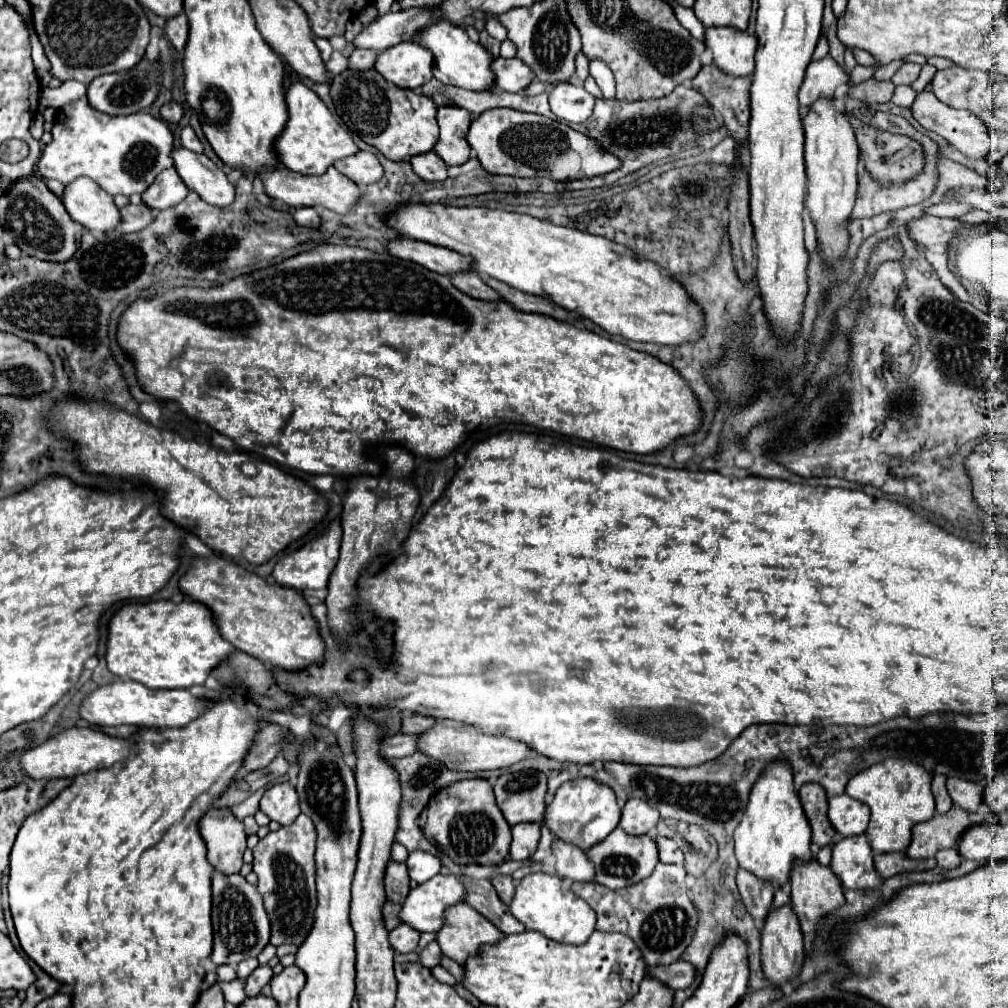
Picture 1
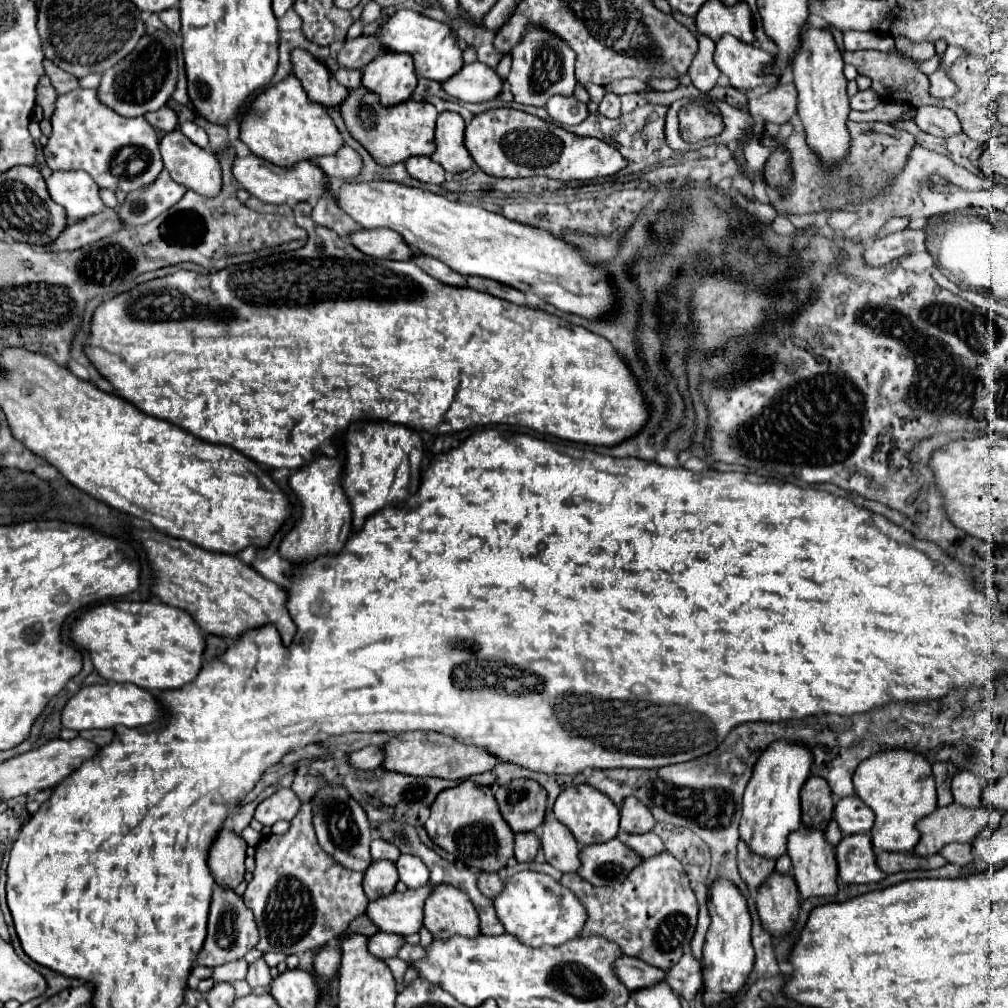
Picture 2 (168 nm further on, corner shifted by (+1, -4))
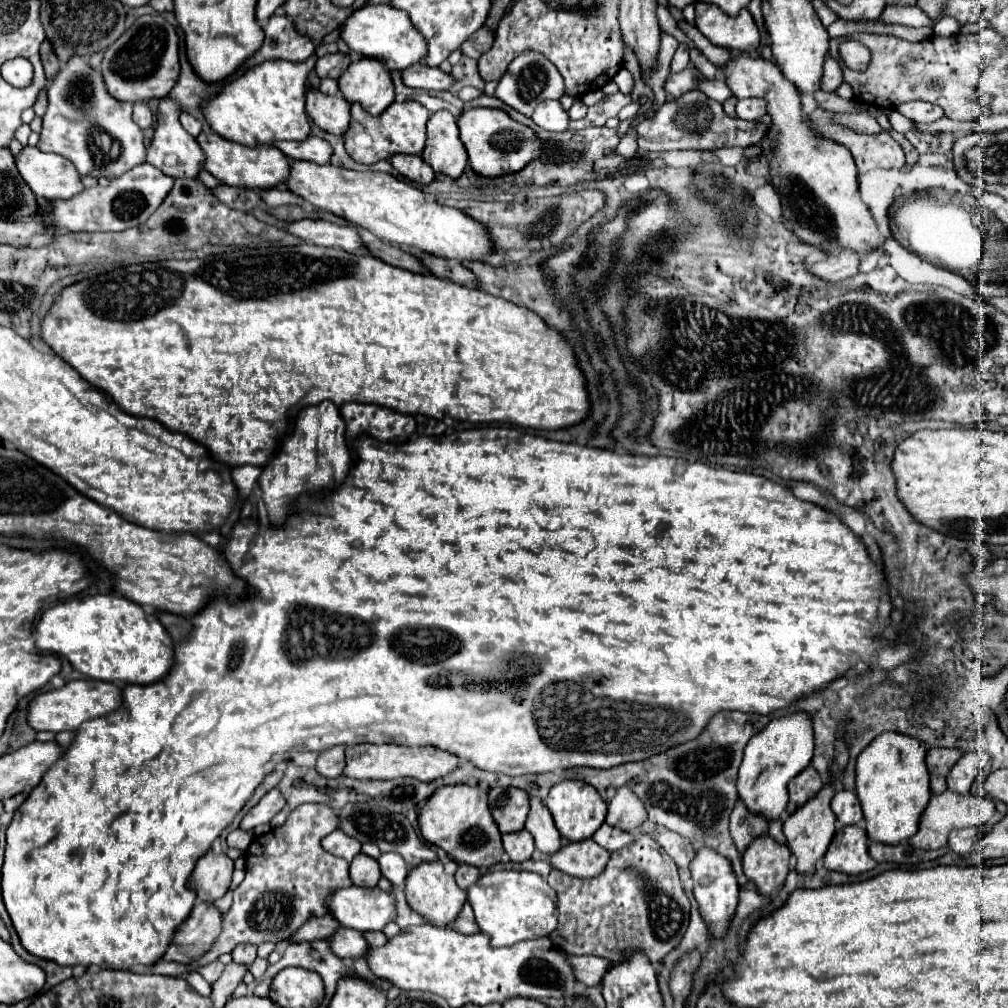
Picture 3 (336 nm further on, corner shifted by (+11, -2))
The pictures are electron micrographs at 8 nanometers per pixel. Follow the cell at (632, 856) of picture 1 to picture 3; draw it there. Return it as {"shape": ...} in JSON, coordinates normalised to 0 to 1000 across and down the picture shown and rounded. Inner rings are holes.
{"shape":[[[587,831],[577,835],[565,835],[558,839],[554,845],[546,849],[548,861],[573,869],[573,871],[587,871],[597,865],[601,859],[601,853],[605,851],[605,845],[597,839],[593,839]]]}

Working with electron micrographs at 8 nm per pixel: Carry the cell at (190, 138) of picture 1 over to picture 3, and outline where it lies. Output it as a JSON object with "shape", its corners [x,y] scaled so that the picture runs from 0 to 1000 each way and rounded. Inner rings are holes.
{"shape":[[[183,111],[183,113],[179,115],[179,121],[181,121],[181,125],[183,125],[190,135],[196,135],[196,131],[200,129],[200,121],[198,121],[194,115],[187,113],[187,111]]]}

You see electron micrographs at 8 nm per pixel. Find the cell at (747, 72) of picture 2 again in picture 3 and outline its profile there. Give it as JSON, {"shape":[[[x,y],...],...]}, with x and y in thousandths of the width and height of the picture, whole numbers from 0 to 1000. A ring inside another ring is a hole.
{"shape":[[[728,54],[726,60],[718,67],[720,73],[720,83],[728,91],[730,97],[758,97],[760,99],[760,111],[764,113],[766,121],[762,123],[760,137],[754,141],[756,147],[756,157],[762,161],[762,181],[770,187],[776,206],[778,206],[778,216],[786,220],[786,230],[806,242],[815,246],[819,252],[831,252],[835,248],[845,248],[853,254],[861,252],[863,248],[875,246],[879,240],[879,234],[871,228],[871,222],[861,208],[861,204],[853,196],[853,187],[851,187],[851,175],[849,175],[849,163],[843,153],[843,149],[823,137],[812,135],[808,131],[808,125],[800,117],[794,101],[794,91],[788,87],[784,79],[774,71],[774,67],[758,58],[744,58],[742,54]]]}

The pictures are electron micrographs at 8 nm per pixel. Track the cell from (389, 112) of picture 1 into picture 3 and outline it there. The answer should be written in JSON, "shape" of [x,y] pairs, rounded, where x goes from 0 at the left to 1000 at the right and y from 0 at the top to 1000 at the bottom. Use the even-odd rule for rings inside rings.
{"shape":[[[409,99],[387,103],[377,115],[367,115],[363,109],[349,105],[347,131],[343,131],[343,151],[357,163],[373,163],[391,153],[417,153],[423,141],[423,122],[427,111]]]}

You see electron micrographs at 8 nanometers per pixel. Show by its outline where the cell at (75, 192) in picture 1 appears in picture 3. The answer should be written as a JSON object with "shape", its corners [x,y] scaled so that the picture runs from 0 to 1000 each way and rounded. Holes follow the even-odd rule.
{"shape":[[[22,145],[14,155],[24,181],[38,196],[71,196],[81,190],[79,173],[65,157],[46,153],[32,145]]]}

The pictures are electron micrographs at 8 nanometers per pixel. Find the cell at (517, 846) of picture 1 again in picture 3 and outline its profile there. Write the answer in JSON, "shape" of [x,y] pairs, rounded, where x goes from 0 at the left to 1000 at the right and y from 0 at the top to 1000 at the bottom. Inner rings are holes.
{"shape":[[[522,823],[500,827],[498,835],[500,835],[500,843],[502,843],[502,847],[506,849],[508,855],[526,853],[526,849],[530,845],[530,831]]]}

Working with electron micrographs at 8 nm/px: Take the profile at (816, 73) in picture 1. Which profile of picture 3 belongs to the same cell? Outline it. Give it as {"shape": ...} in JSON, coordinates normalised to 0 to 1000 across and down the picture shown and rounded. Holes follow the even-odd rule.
{"shape":[[[740,97],[730,101],[730,113],[736,119],[752,119],[760,113],[760,103],[756,97]]]}

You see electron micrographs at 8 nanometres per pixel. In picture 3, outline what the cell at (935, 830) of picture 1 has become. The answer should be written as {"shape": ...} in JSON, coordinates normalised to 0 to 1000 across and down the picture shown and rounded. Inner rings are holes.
{"shape":[[[937,784],[935,788],[927,788],[923,792],[923,798],[921,798],[921,802],[917,804],[917,808],[913,812],[913,821],[903,831],[903,837],[907,841],[915,841],[915,843],[931,843],[931,841],[938,839],[940,827],[946,821],[978,817],[984,812],[984,808],[986,808],[986,796],[982,792],[966,790],[966,788],[948,788],[948,786]]]}

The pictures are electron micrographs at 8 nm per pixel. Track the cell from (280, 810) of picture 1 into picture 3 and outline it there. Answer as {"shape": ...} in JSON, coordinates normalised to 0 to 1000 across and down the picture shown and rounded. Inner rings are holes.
{"shape":[[[272,782],[240,812],[238,821],[240,823],[250,823],[250,821],[254,821],[258,817],[266,817],[282,800],[284,800],[282,790],[278,788],[276,782]]]}

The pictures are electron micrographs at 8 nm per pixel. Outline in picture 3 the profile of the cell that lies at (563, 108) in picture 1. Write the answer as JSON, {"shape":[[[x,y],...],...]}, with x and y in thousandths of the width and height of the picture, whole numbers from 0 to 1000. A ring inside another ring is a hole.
{"shape":[[[542,99],[534,103],[534,107],[528,113],[528,119],[538,129],[546,129],[546,131],[560,131],[565,121],[563,111],[558,109],[554,99]]]}

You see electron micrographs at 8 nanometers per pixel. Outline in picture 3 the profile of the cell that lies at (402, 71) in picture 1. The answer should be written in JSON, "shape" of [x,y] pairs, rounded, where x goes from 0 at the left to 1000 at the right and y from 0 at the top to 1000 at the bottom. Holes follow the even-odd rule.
{"shape":[[[357,58],[345,65],[335,79],[345,103],[357,103],[365,113],[375,115],[391,101],[391,83],[383,65],[369,58]]]}

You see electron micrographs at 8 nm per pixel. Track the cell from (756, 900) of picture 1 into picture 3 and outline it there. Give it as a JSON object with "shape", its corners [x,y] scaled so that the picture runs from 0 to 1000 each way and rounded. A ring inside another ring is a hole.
{"shape":[[[736,794],[730,796],[726,810],[724,810],[724,827],[732,839],[734,845],[738,845],[740,839],[740,831],[744,831],[744,835],[752,829],[756,829],[758,825],[762,825],[762,815],[756,810],[746,808],[740,798],[736,798]]]}

